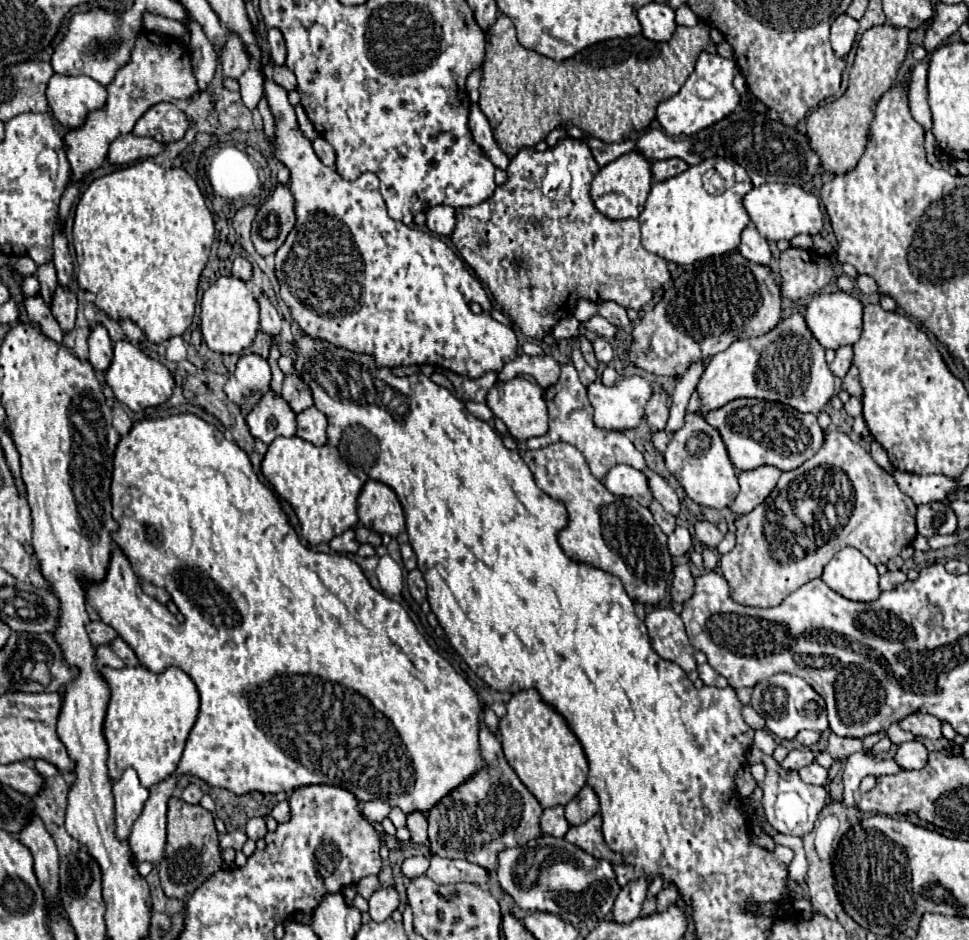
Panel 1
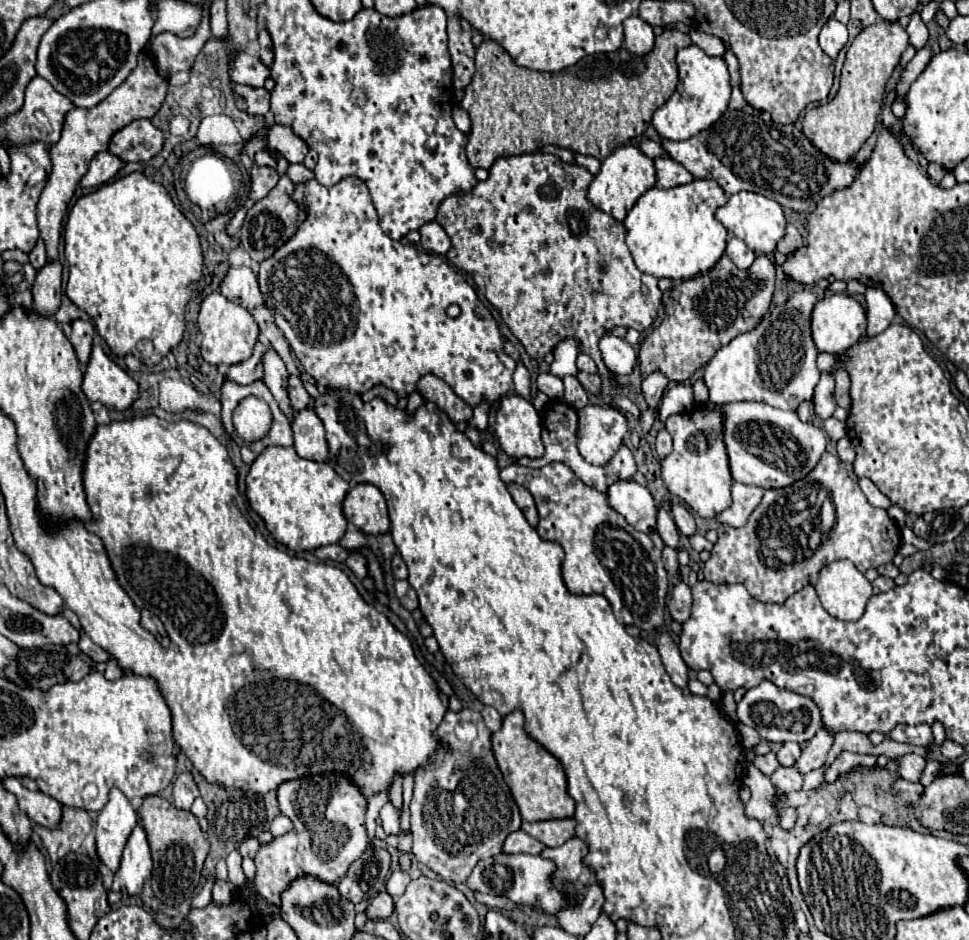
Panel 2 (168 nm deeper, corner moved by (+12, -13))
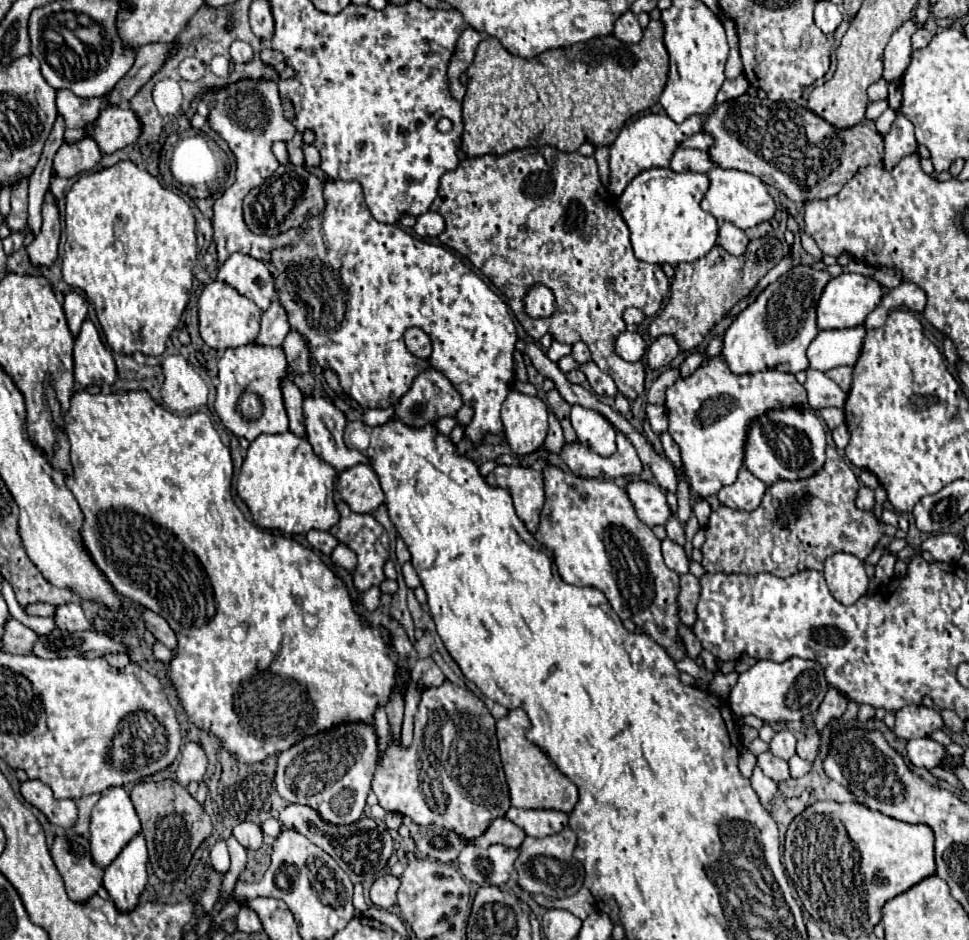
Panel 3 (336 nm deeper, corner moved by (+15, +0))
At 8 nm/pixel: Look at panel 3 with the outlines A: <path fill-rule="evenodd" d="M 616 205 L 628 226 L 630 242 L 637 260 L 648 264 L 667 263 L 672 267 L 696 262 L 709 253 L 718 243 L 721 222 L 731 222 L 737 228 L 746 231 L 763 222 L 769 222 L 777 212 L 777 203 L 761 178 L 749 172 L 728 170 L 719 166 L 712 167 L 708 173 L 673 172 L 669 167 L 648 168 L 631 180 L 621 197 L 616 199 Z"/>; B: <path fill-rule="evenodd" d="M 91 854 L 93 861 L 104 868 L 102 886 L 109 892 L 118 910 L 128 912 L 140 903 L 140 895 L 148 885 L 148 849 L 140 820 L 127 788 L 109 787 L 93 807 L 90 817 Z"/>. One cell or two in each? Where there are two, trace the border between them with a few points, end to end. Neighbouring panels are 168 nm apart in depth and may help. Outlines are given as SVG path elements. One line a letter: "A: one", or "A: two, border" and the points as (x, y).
A: two, border (708, 173), (709, 185), (700, 205), (719, 223)
B: two, border (141, 833), (137, 833), (104, 868)

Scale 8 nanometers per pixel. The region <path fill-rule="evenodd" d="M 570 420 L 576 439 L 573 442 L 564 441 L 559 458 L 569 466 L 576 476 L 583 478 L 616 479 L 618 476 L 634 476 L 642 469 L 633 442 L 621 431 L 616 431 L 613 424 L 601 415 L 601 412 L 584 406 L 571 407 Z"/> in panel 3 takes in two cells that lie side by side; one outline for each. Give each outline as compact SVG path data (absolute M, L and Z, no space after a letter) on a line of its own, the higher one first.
M584 406L571 407L570 420L576 439L589 450L601 457L609 457L616 452L618 431L601 412Z
M621 431L616 434L616 452L609 457L595 454L578 439L564 441L558 456L573 474L583 478L613 480L618 476L636 477L642 469L642 461L633 442Z

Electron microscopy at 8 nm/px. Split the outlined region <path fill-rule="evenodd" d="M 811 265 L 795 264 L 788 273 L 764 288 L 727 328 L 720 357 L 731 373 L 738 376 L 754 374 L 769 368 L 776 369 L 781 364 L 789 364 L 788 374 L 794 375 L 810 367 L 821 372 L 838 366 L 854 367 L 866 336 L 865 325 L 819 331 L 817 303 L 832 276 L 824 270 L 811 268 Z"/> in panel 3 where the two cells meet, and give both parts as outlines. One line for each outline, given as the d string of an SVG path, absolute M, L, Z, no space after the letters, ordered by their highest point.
M795 264L788 273L764 288L727 328L723 334L720 357L727 363L731 373L742 376L789 364L788 374L797 375L810 368L807 348L819 334L817 303L832 277L824 270L811 268L811 265Z
M865 325L819 331L807 348L810 367L821 372L838 366L854 367L859 359L865 336Z

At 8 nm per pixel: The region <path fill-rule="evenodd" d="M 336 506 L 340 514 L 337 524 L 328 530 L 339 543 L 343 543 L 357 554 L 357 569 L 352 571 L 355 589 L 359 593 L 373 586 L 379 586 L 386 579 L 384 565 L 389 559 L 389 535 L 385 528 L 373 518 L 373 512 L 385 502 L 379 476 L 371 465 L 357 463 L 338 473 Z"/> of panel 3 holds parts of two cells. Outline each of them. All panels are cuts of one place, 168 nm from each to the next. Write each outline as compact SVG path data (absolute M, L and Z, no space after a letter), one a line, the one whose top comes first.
M357 463L338 473L335 486L337 500L345 502L353 512L372 514L385 502L379 476L371 465Z
M340 500L336 501L336 506L340 519L328 531L339 540L339 543L349 546L357 554L357 569L352 571L352 575L355 589L362 594L370 587L379 586L386 579L384 565L387 559L390 558L390 538L385 528L373 518L372 514L353 512L345 502Z

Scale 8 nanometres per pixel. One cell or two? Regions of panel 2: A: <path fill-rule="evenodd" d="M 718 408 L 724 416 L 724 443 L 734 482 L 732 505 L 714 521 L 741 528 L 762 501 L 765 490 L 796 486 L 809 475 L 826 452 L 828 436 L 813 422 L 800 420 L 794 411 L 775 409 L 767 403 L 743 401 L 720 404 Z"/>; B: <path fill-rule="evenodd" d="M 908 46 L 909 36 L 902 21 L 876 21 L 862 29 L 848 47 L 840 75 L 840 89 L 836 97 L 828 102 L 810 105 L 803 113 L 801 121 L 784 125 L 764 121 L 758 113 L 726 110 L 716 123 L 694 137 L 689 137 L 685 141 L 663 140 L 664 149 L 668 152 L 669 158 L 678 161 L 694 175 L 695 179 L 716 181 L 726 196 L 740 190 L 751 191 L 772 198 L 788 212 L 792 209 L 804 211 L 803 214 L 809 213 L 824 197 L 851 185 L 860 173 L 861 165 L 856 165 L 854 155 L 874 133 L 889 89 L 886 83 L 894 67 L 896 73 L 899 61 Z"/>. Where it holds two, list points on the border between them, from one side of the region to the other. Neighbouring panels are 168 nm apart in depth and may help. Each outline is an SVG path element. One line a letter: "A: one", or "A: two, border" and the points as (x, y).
A: two, border (734, 482), (753, 484), (765, 489)
B: two, border (801, 120), (803, 134), (825, 154), (840, 161), (853, 158)

